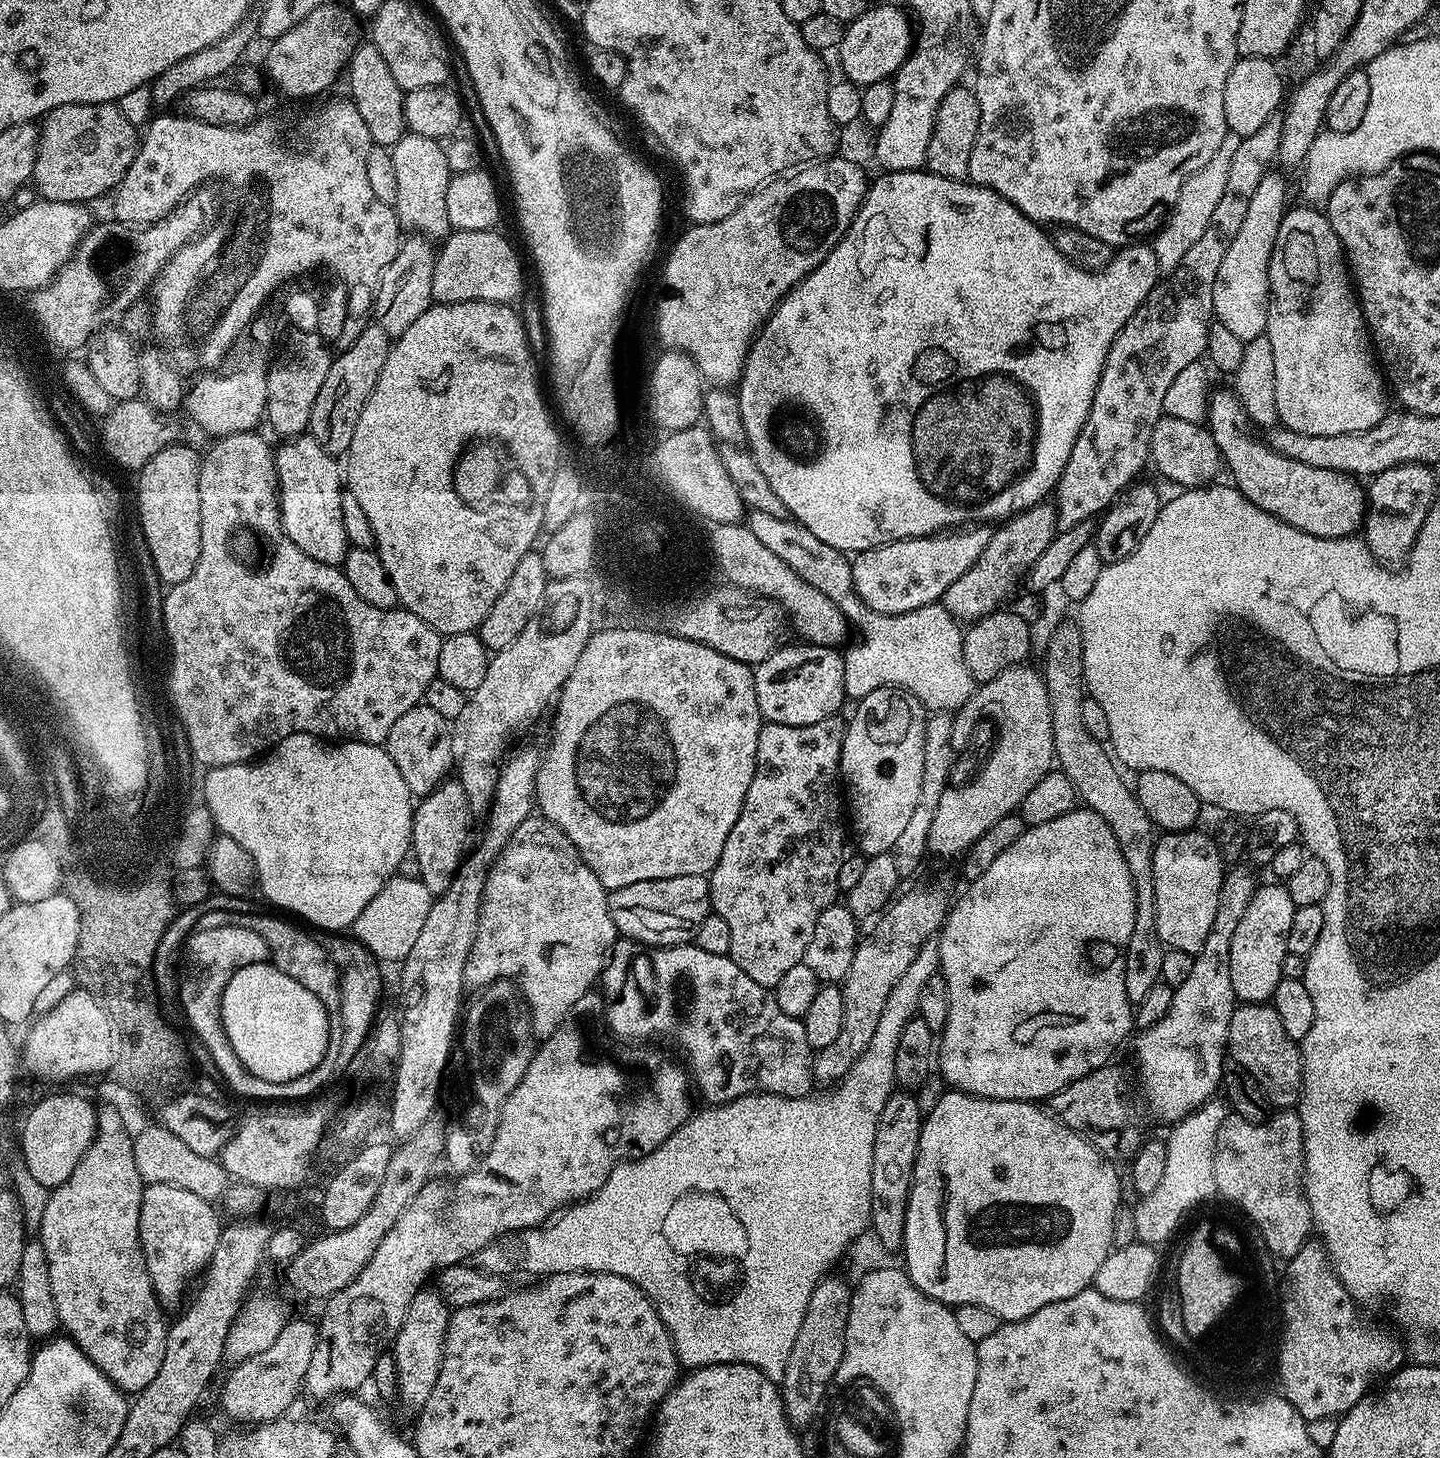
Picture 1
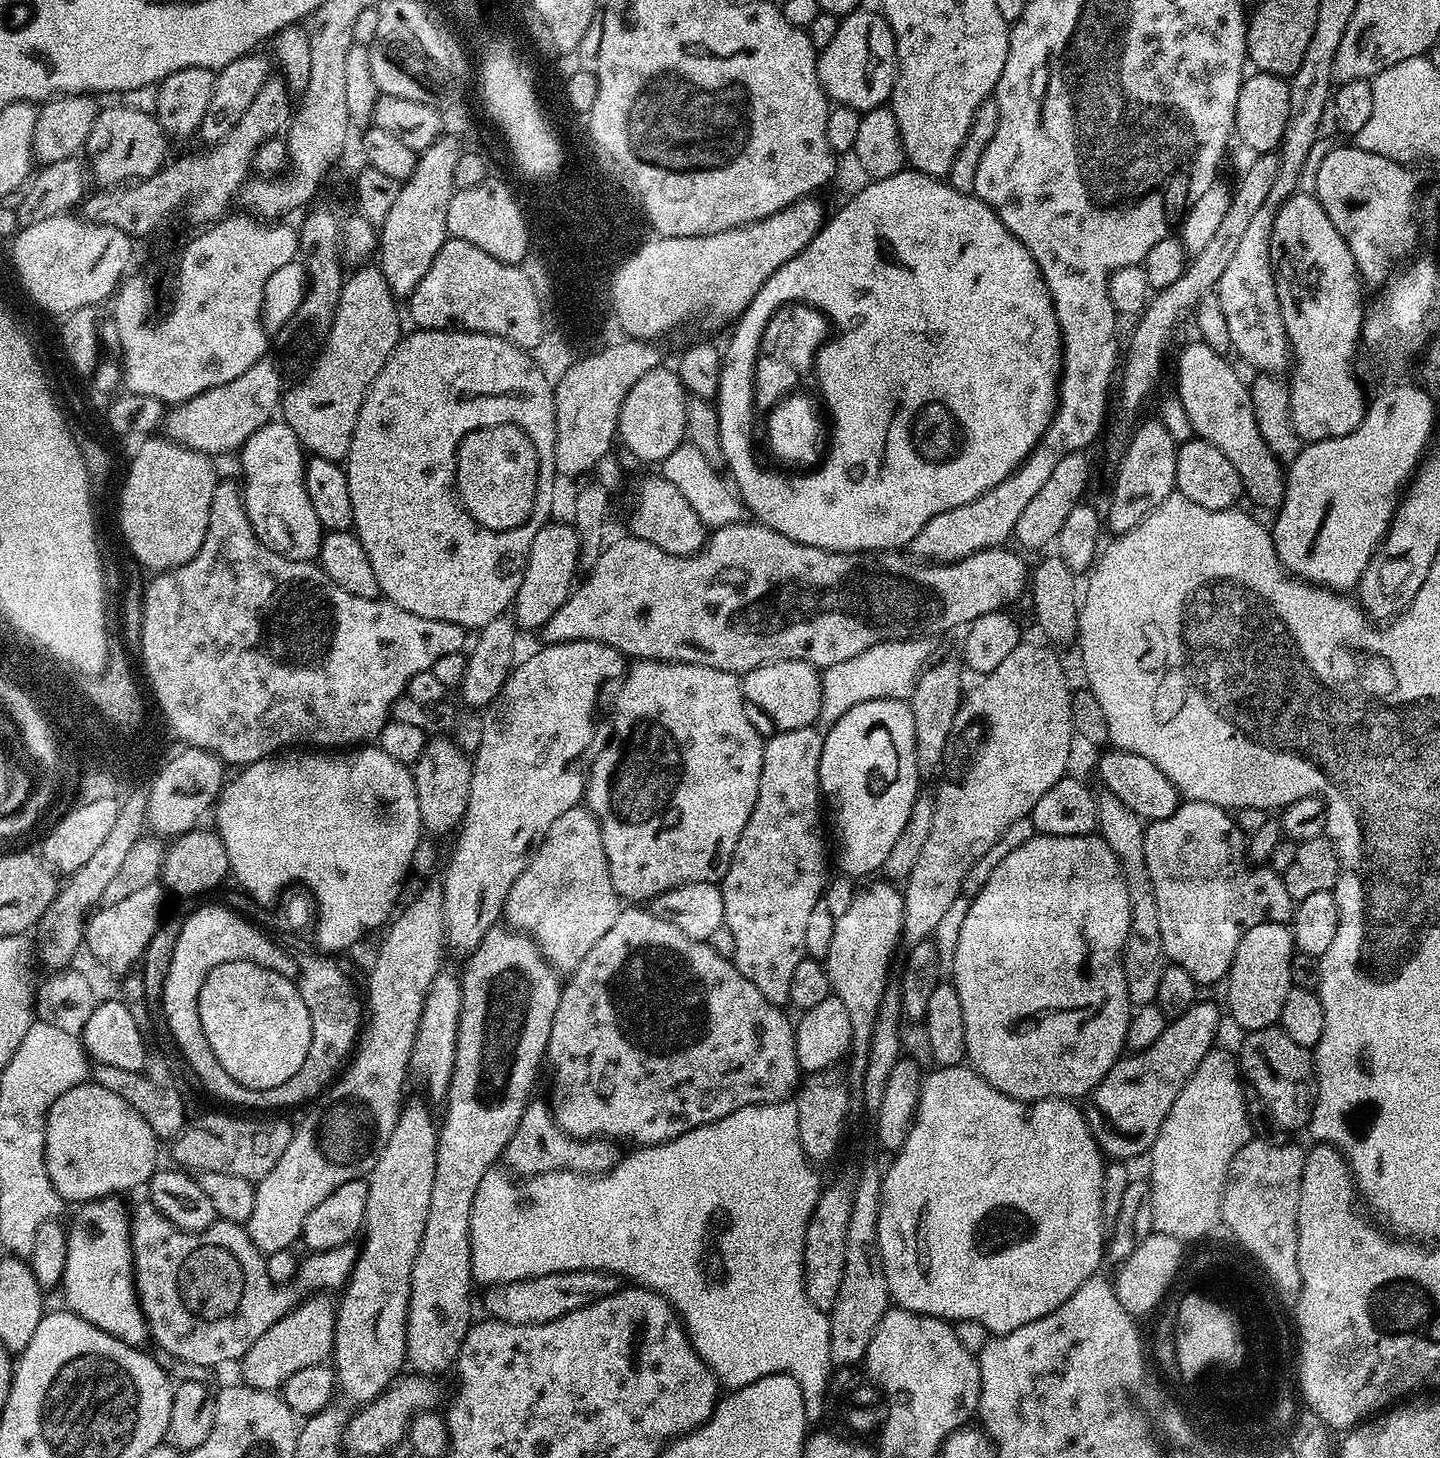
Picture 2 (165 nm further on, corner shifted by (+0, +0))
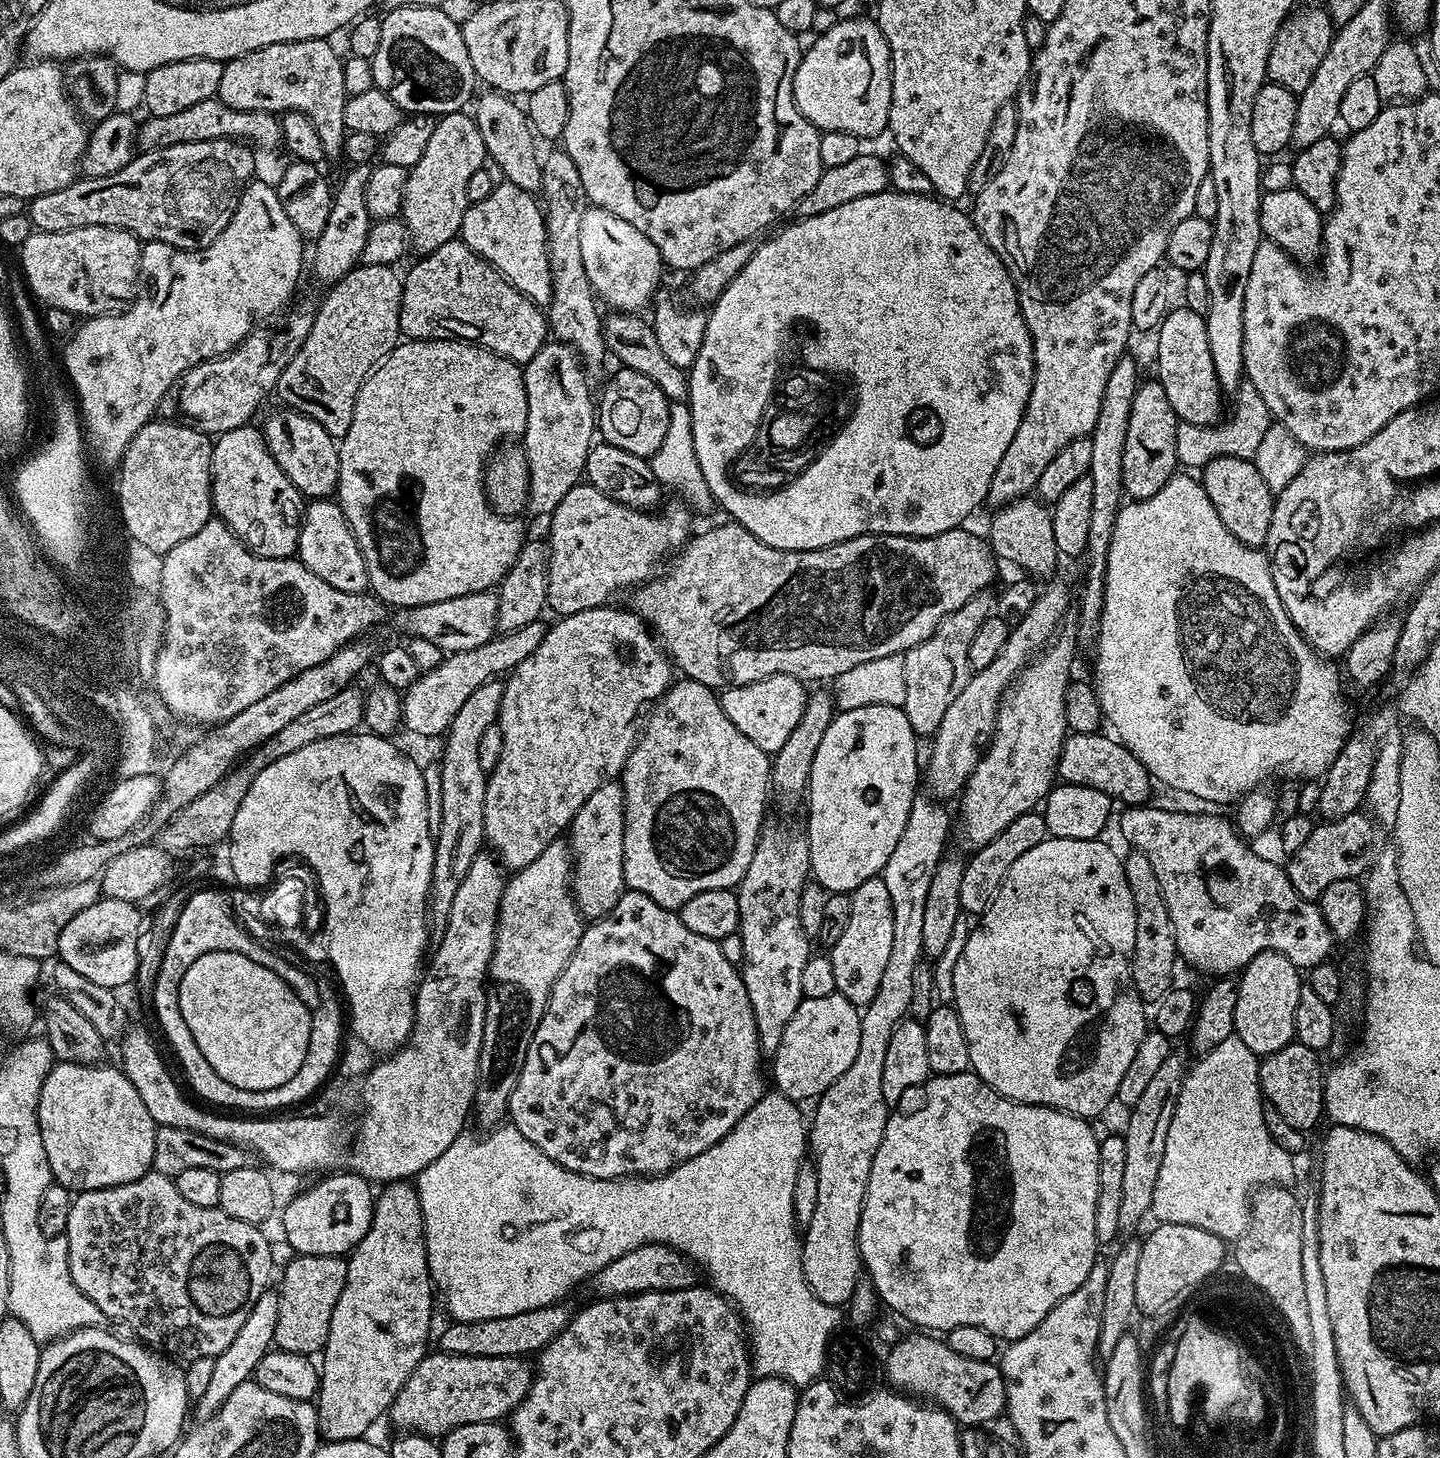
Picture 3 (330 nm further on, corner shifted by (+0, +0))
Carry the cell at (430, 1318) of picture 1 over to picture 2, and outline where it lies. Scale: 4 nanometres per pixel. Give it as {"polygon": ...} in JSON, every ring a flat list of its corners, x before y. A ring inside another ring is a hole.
{"polygon":[[497,926,488,931,486,938,478,942,467,960,468,965,460,976,462,1010,454,1068,443,1105,444,1120,442,1116,438,1124,440,1137,436,1147,434,1186,430,1190,430,1211,426,1214,426,1230,422,1230,422,1246,418,1246,418,1258,414,1258,406,1326,406,1360,410,1368,412,1364,411,1371,433,1378,455,1365,462,1342,474,1323,470,1238,474,1194,478,1194,478,1186,484,1175,493,1171,495,1164,492,1163,503,1157,504,1147,510,1142,514,1130,518,1130,522,1110,533,1095,532,1087,536,1084,540,1064,542,1068,546,1060,550,1026,554,1026,554,1010,558,1010,562,987,561,977,544,959,540,945,531,936,517,932,511,926]]}

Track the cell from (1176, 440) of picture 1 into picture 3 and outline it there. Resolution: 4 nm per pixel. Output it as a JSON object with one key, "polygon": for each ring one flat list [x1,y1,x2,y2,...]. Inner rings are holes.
{"polygon":[[1238,457,1214,458,1202,469,1202,483,1214,510,1218,510,1218,518,1222,518,1222,526,1226,526,1226,530,1230,530,1238,542,1263,549,1270,534,1274,494,1258,474,1253,461]]}

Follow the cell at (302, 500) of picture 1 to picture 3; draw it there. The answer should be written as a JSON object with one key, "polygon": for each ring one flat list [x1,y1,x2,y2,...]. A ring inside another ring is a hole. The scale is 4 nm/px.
{"polygon":[[252,427,226,430,215,437,212,446,212,507,215,515,255,556,283,560,296,552,306,500,294,482,282,474,282,466,274,462,263,431]]}

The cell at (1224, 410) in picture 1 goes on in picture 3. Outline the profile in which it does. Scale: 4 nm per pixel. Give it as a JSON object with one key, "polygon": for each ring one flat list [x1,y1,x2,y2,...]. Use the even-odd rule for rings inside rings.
{"polygon":[[1183,306,1173,307,1164,316,1158,332,1158,356,1154,367,1170,406,1174,406,1177,421,1197,423,1198,426,1219,425,1222,389,1210,358,1210,338,1206,338,1204,317]]}

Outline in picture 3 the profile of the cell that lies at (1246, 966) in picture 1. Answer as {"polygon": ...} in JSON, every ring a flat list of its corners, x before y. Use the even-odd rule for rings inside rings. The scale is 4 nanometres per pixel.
{"polygon":[[1281,952,1258,954,1238,976,1238,1002,1234,1006,1235,1035,1263,1058,1293,1043,1294,1010,1298,1010,1298,994,1302,987,1302,972]]}

